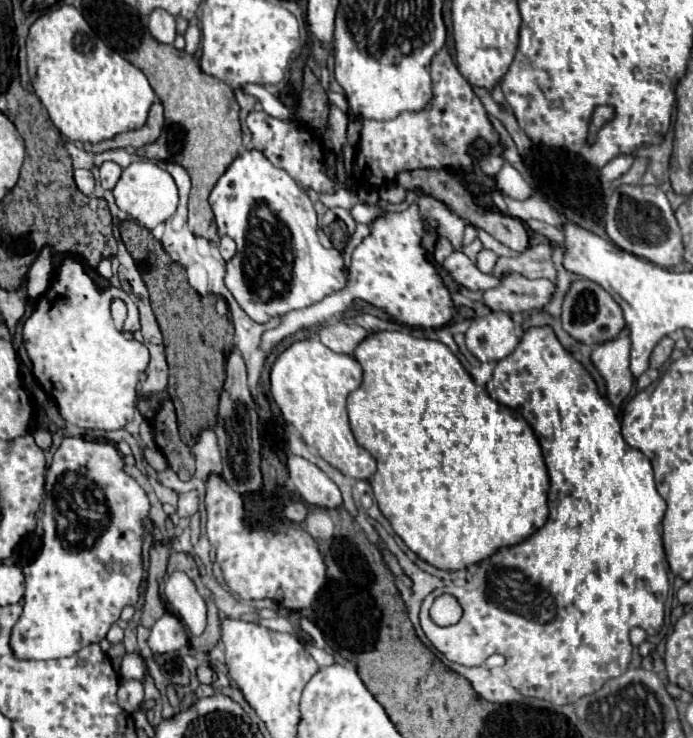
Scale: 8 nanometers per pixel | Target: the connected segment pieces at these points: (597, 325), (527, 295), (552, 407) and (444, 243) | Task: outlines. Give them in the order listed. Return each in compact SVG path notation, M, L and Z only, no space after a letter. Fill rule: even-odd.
M576 279L572 283L570 293L566 295L562 305L562 327L566 333L570 333L576 341L582 341L586 345L596 345L614 339L624 325L626 323L620 305L612 299L612 295L604 287L588 279Z
M504 273L500 285L484 291L482 303L490 311L502 313L522 313L530 309L546 307L556 293L556 283L550 279L530 281L518 273Z
M530 327L518 347L496 363L486 391L494 401L518 411L534 429L550 473L550 515L536 535L478 563L472 573L474 579L466 585L432 591L422 603L420 623L426 637L450 661L476 667L488 655L500 653L506 657L510 685L522 695L554 705L576 703L628 669L632 659L628 633L632 627L640 627L648 635L658 635L662 629L664 601L670 587L660 541L666 501L656 491L648 457L622 439L620 421L610 401L598 391L596 381L582 363L560 345L552 327ZM442 593L454 595L464 611L456 625L440 627L428 615L432 601Z
M438 235L438 239L436 239L436 243L434 243L434 251L432 251L432 259L434 259L434 263L438 263L438 265L442 265L444 263L444 259L452 253L452 243L446 239L446 237L442 237L442 235Z

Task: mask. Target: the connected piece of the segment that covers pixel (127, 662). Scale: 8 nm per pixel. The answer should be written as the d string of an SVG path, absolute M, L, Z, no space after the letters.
M126 653L124 661L122 661L122 667L120 667L122 679L138 679L138 681L142 681L144 673L146 673L144 659L138 653Z

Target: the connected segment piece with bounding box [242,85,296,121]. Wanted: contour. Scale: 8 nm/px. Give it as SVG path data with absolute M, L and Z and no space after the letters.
M246 85L242 91L254 95L262 103L262 107L264 107L264 111L268 115L272 115L272 117L276 117L280 121L296 121L296 115L280 99L276 99L272 93L268 93L264 87L260 87L260 85Z

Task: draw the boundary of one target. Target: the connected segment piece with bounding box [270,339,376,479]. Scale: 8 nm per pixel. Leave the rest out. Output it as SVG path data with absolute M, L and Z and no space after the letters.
M302 339L292 343L272 365L270 373L270 391L274 395L274 401L278 403L282 415L286 421L292 421L292 425L302 433L302 439L306 445L312 445L318 449L320 457L328 461L332 467L342 471L346 477L352 479L368 479L376 471L374 457L358 445L354 439L350 425L348 425L348 413L346 413L346 397L362 385L362 367L352 355L340 355L322 345L318 339Z

